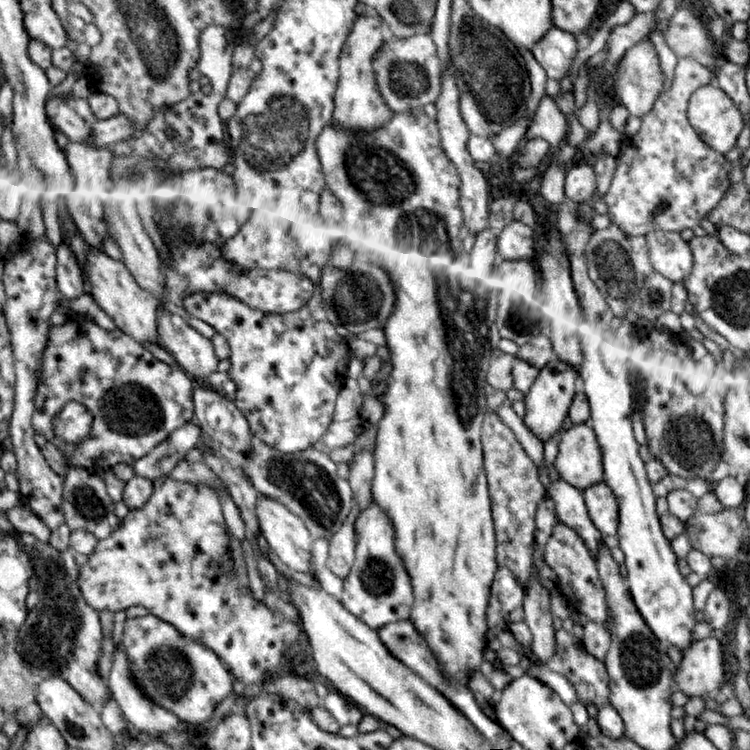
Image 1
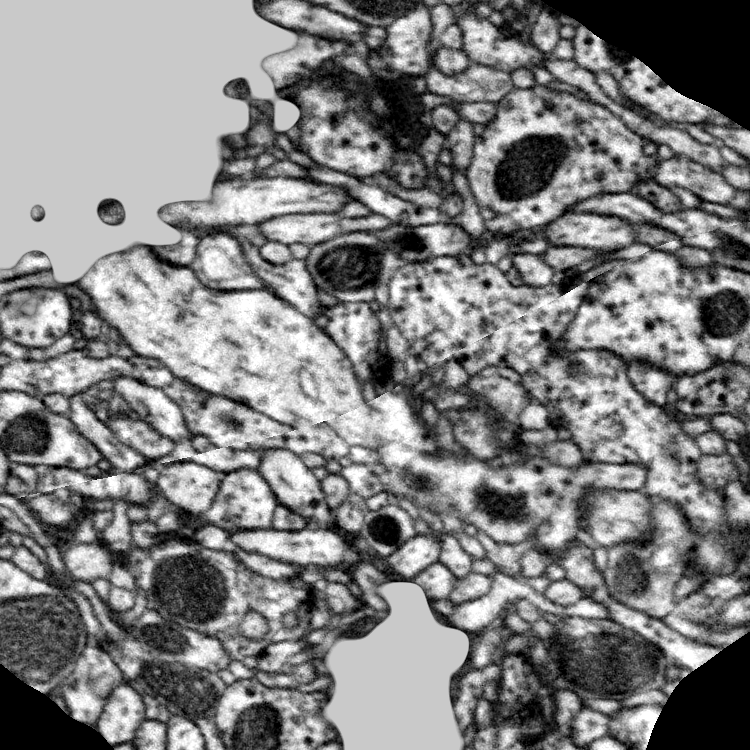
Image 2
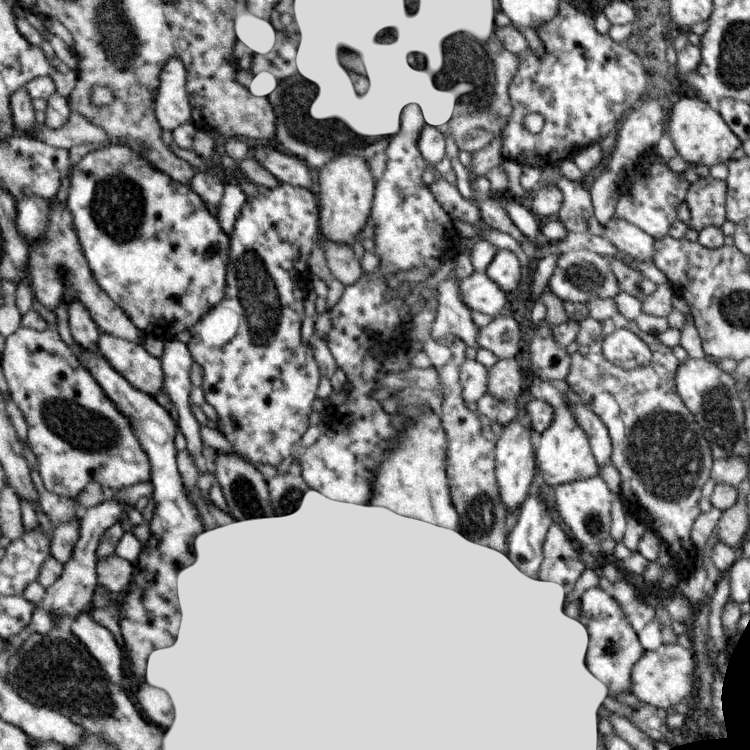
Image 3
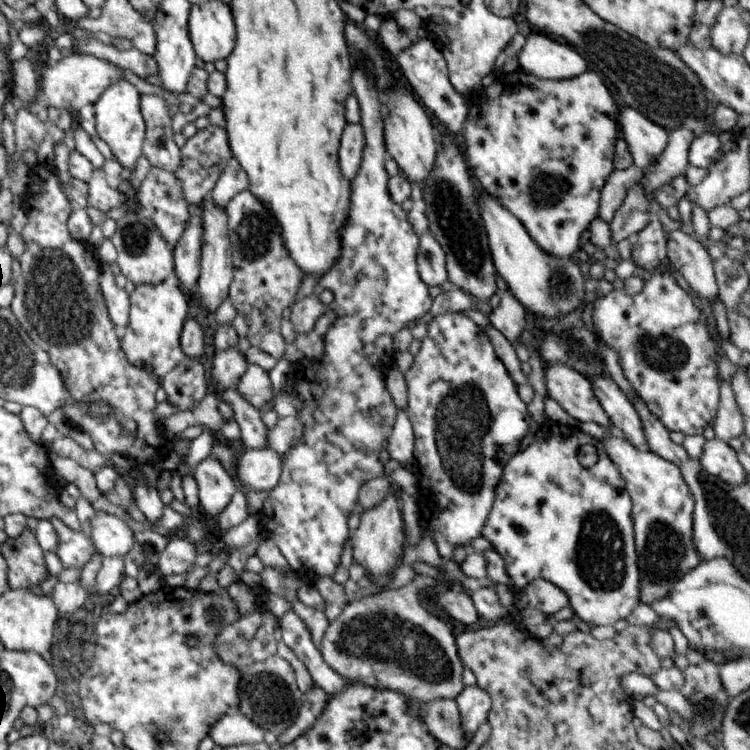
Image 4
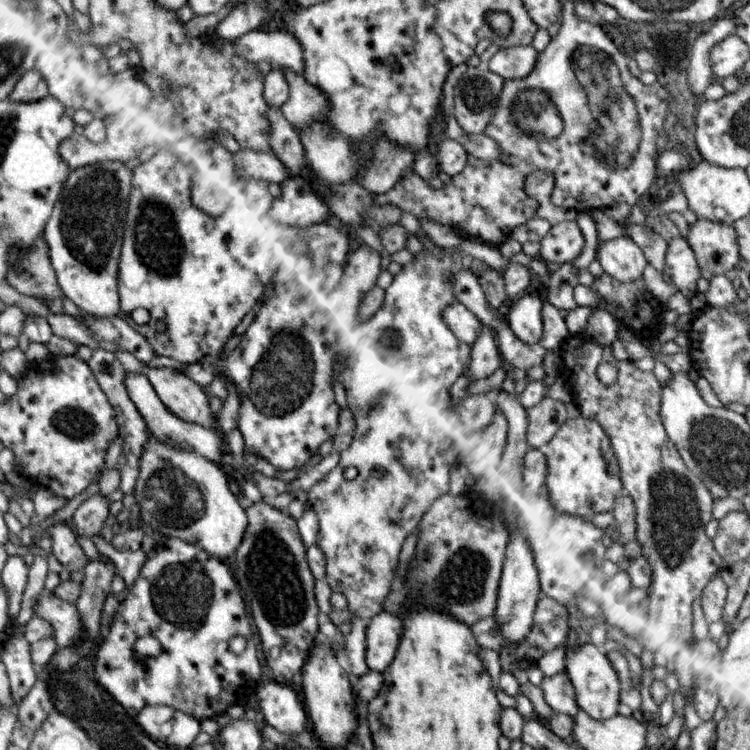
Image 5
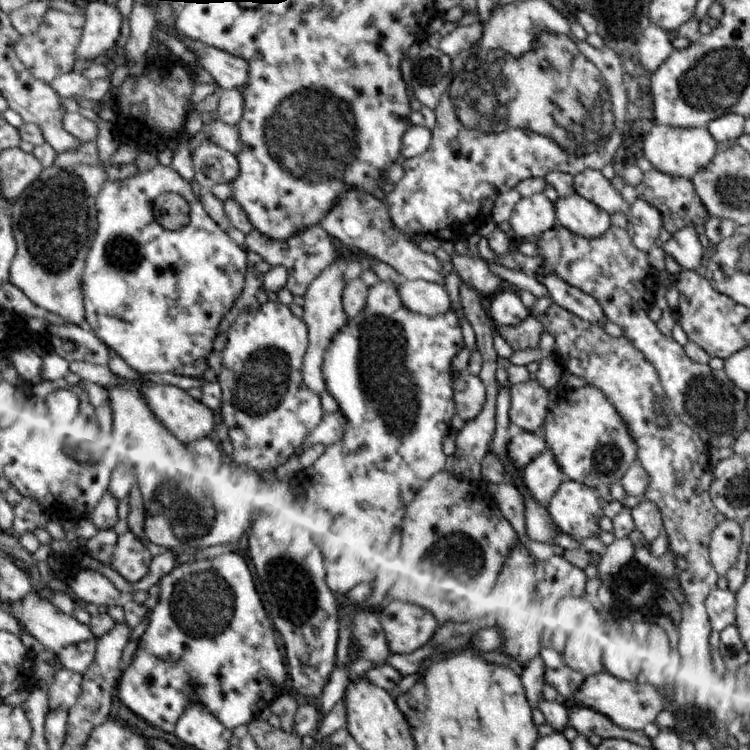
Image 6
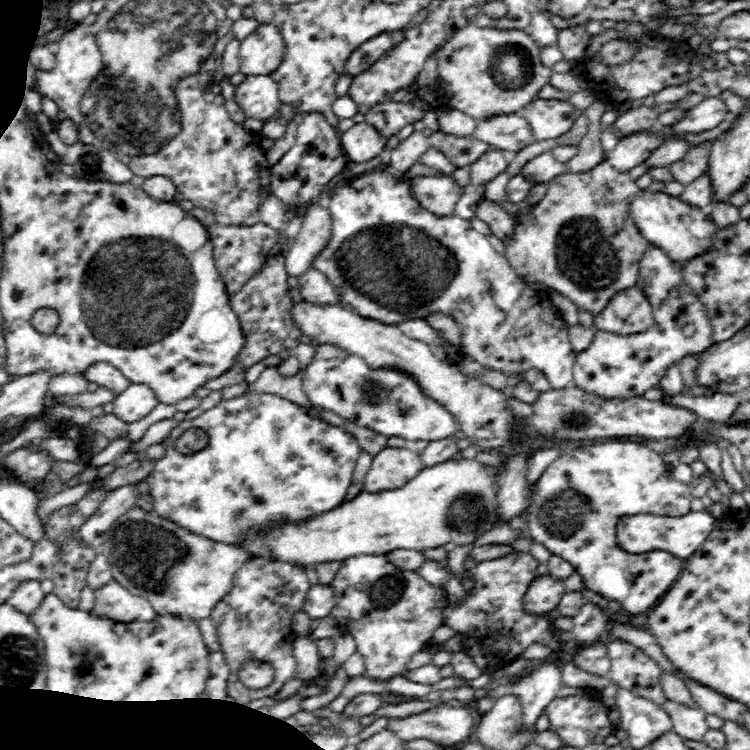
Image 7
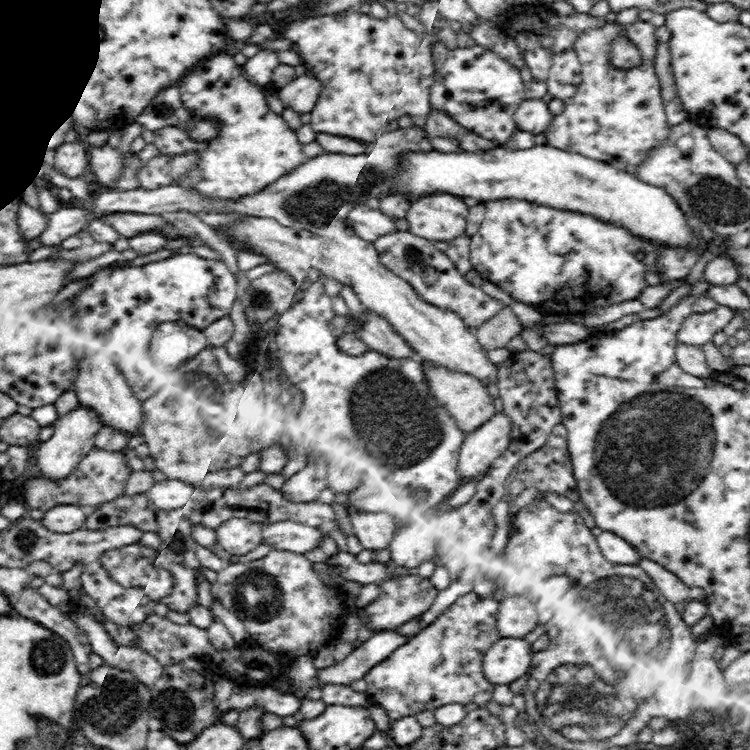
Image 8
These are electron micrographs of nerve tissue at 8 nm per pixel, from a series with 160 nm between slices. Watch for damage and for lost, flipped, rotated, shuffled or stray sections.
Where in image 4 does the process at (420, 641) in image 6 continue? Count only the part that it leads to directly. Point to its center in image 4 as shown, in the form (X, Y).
(351, 141)

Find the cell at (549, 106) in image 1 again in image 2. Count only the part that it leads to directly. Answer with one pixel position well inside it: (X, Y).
(462, 709)

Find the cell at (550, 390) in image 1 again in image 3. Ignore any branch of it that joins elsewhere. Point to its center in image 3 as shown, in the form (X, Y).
(515, 454)

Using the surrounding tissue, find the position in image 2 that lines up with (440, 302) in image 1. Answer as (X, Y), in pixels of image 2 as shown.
(454, 471)

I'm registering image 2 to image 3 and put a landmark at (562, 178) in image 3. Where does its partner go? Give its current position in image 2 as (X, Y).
(462, 677)

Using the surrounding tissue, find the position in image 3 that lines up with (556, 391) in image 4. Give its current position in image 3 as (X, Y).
(171, 377)

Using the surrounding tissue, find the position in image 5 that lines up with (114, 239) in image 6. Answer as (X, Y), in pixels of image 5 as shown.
(153, 231)

